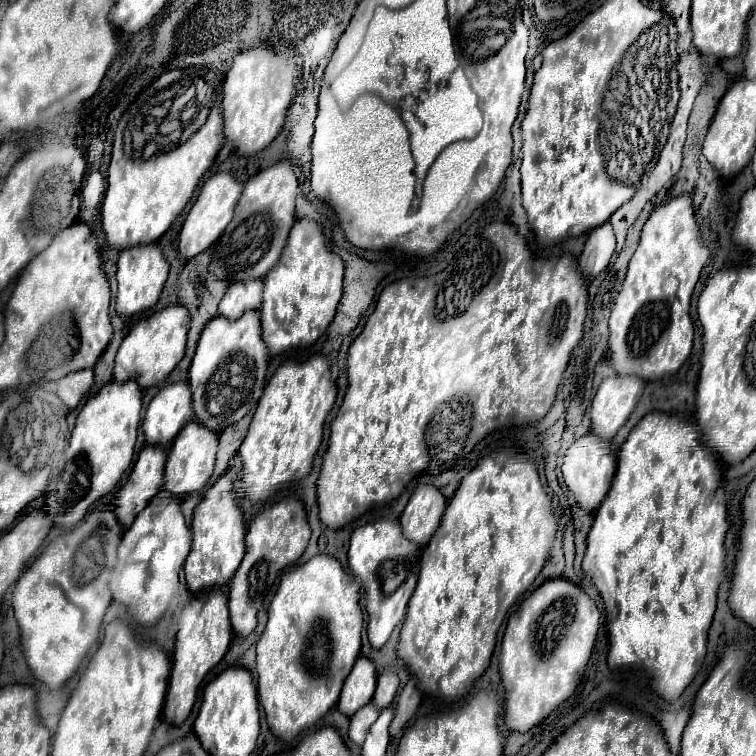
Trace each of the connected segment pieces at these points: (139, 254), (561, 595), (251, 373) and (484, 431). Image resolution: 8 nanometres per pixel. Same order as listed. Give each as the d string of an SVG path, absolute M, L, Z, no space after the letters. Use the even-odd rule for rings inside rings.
M137 245L131 249L121 251L119 261L117 261L117 299L115 299L115 311L121 317L131 317L141 311L151 309L159 297L163 283L169 273L169 263L163 257L163 251L159 245Z
M561 577L549 579L541 587L537 587L521 603L521 607L509 617L507 639L503 635L503 643L501 643L499 671L501 671L501 683L505 687L505 723L511 731L527 733L575 693L583 677L585 665L593 653L599 619L601 613L597 603L579 585Z
M247 311L237 321L225 317L211 319L197 343L189 367L189 385L193 391L193 411L197 419L221 433L225 427L243 419L257 405L267 373L267 347L261 341L261 323L257 311Z
M501 221L487 225L485 231L479 237L475 237L473 243L469 243L457 253L455 261L445 271L433 277L423 277L423 279L421 277L403 278L387 285L383 293L379 295L373 315L367 319L363 331L355 337L355 341L351 343L347 351L349 387L331 423L331 439L329 439L327 453L323 455L323 465L317 479L319 519L329 529L341 529L353 519L357 519L359 515L363 515L373 505L383 505L397 499L401 491L405 489L405 485L415 475L429 473L429 447L425 447L425 427L429 427L429 423L433 423L433 439L445 439L445 443L449 443L449 451L453 451L453 447L473 447L473 443L477 443L477 435L487 437L495 427L503 427L503 425L521 427L521 425L529 425L543 419L555 401L555 393L567 369L571 351L583 337L585 315L587 315L587 285L585 285L583 275L577 269L575 259L571 255L563 255L557 261L555 259L535 261L523 237L517 233L517 229Z

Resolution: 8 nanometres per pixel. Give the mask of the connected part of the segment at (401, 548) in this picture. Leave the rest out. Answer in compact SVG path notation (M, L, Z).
M385 517L375 523L357 527L351 535L349 567L365 587L365 609L369 615L367 633L369 643L375 649L387 643L395 625L405 617L407 601L417 585L419 555L421 555L419 547L415 543L409 543L401 535L401 527L393 517Z

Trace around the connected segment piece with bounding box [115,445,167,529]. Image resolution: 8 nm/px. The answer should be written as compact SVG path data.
M147 445L127 479L127 483L117 491L115 515L119 523L127 529L133 519L145 509L145 505L161 491L163 469L167 461L167 447Z

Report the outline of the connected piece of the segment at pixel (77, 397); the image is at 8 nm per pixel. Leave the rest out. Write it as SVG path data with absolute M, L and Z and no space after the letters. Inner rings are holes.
M93 369L73 371L73 375L65 375L59 379L57 395L67 409L75 409L81 403L83 395L91 389L91 385L93 385Z

